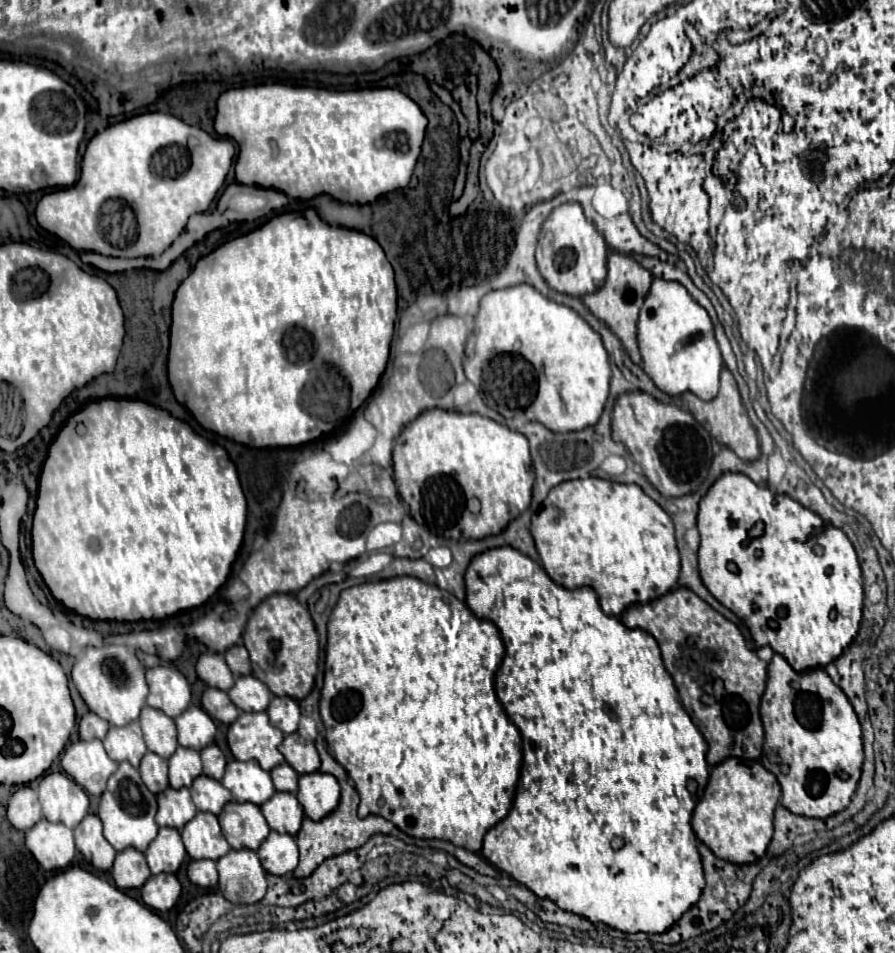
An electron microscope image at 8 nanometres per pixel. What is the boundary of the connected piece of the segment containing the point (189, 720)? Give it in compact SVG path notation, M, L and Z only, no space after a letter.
M189 706L181 716L175 718L177 724L177 734L179 734L179 744L191 750L203 750L209 744L213 744L215 738L215 722L211 720L211 716L197 708L197 706Z

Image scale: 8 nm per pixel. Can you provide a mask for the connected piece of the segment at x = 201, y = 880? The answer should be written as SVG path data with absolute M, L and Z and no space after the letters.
M193 860L187 868L187 876L193 884L201 886L201 888L217 888L219 884L219 874L217 874L217 866L213 860Z

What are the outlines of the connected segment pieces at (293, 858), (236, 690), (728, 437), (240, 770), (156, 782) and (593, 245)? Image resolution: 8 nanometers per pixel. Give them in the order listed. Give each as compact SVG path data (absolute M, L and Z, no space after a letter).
M271 832L257 850L263 868L273 876L287 876L299 864L299 850L295 838L289 834Z
M251 674L239 676L227 694L231 702L243 712L265 712L271 702L269 688Z
M723 368L723 372L721 372L721 388L719 388L717 398L709 400L709 402L703 402L695 394L685 392L683 402L685 402L687 410L697 418L697 422L701 422L701 426L705 426L705 430L709 430L713 440L717 440L719 444L731 448L741 460L753 462L753 460L757 460L761 456L757 432L755 432L753 424L749 422L749 416L747 416L743 404L741 404L737 382L735 382L735 378L731 376L731 372L727 368Z
M229 762L221 784L233 794L235 802L251 802L255 806L265 804L277 790L271 774L261 770L257 762Z
M147 752L145 758L141 760L139 774L141 774L141 780L145 782L147 790L153 792L153 794L159 794L169 786L167 762L163 758L159 758L157 754L153 754L153 752Z
M561 204L545 220L537 246L537 268L547 284L561 294L583 298L597 292L607 278L609 248L591 220L585 218L581 206Z

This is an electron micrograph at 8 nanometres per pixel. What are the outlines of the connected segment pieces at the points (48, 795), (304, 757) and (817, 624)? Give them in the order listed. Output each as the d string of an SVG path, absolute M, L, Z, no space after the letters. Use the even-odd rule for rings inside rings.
M63 772L43 776L37 786L37 792L43 816L49 822L61 822L69 828L75 828L87 816L87 792Z
M297 732L289 734L281 744L281 754L285 756L287 764L299 774L317 772L321 766L321 758L313 742L301 738Z
M735 472L723 474L701 498L697 528L701 534L701 578L707 590L747 624L755 648L771 646L773 652L781 654L799 674L825 668L849 648L859 632L865 596L855 548L839 528L823 522L817 514L789 496L775 496L767 488L757 486L745 474ZM759 520L765 524L765 536L751 540L749 530ZM815 546L821 546L823 554L815 554Z

